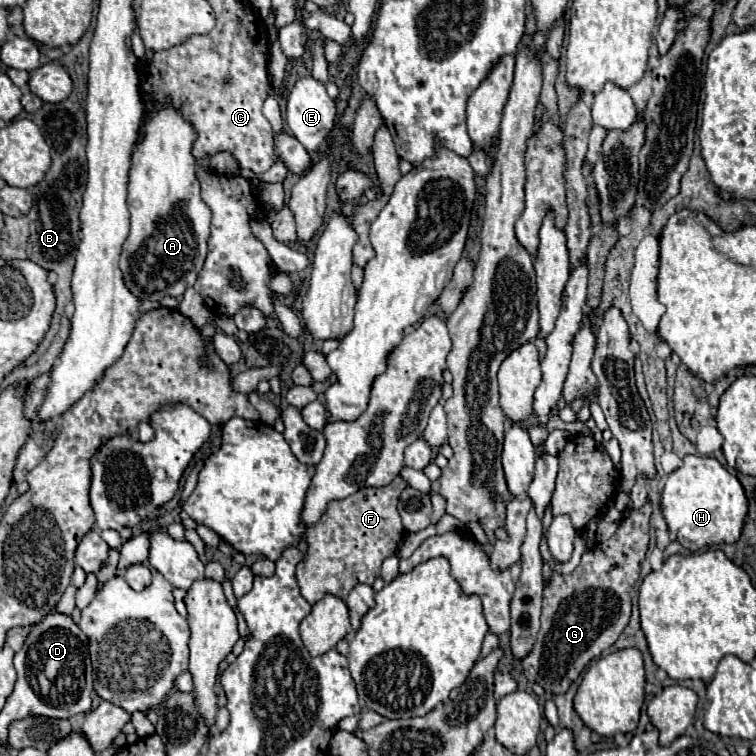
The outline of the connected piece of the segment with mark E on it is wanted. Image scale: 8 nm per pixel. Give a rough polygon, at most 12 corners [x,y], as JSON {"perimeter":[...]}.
{"perimeter":[[312,76],[288,96],[286,122],[316,152],[336,120],[334,100]]}

